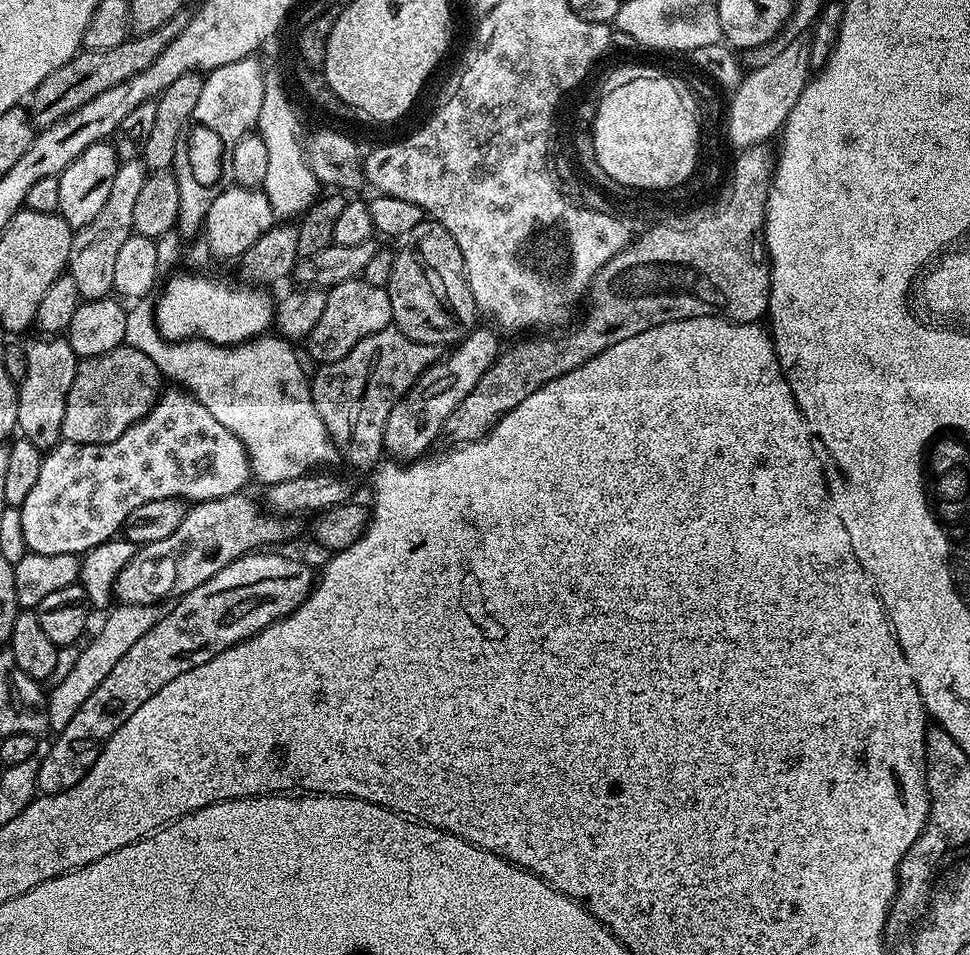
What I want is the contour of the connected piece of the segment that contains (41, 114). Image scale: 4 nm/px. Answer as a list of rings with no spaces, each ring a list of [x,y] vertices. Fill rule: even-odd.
[[[187,11],[174,14],[174,18],[166,22],[166,26],[158,26],[158,30],[133,35],[126,42],[122,42],[122,46],[114,46],[114,50],[77,52],[73,60],[54,70],[54,74],[45,78],[32,93],[30,119],[33,125],[37,129],[49,128],[66,114],[78,110],[78,106],[90,102],[90,98],[98,98],[102,90],[110,90],[110,86],[118,86],[118,82],[126,82],[134,78],[134,74],[146,70],[146,66],[150,66],[150,62],[154,62],[154,58],[158,58],[174,38],[178,38],[178,34],[188,24],[188,17]]]

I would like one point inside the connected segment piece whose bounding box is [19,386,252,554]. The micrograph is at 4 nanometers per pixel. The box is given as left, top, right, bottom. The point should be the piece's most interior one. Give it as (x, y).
(178, 450)

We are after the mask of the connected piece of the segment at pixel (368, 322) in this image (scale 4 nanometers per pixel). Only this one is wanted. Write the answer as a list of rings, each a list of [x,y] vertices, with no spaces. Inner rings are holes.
[[[363,278],[344,281],[334,285],[326,298],[326,310],[322,310],[322,318],[318,326],[306,338],[308,352],[320,364],[342,358],[362,342],[370,334],[389,327],[392,324],[392,311],[387,287],[379,288],[371,285]]]

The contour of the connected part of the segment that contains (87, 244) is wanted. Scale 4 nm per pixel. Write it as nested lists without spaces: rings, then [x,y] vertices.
[[[139,159],[126,160],[114,174],[114,186],[110,186],[110,195],[102,210],[94,217],[94,222],[75,229],[70,246],[67,275],[72,276],[77,294],[84,300],[101,300],[114,288],[114,265],[118,250],[133,234],[134,205],[138,193],[142,191],[142,182],[146,169]]]

